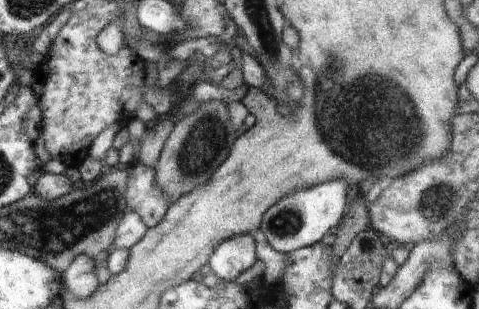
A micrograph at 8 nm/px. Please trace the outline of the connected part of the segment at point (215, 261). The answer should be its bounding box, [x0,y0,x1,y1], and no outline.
[207,233,257,281]

